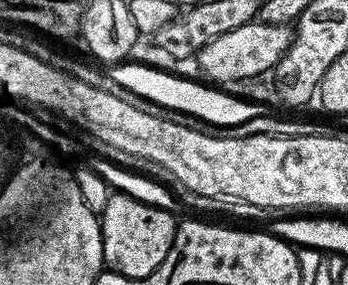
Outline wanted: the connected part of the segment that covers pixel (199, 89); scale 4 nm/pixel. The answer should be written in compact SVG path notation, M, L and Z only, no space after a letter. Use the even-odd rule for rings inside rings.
M124 62L112 65L108 69L108 74L117 84L123 85L131 92L136 92L153 103L162 104L163 107L174 108L176 111L188 112L197 119L208 120L211 124L226 125L233 127L235 124L246 123L247 120L262 117L265 110L257 104L251 104L225 92L219 88L193 81L149 68L141 64L131 64Z

